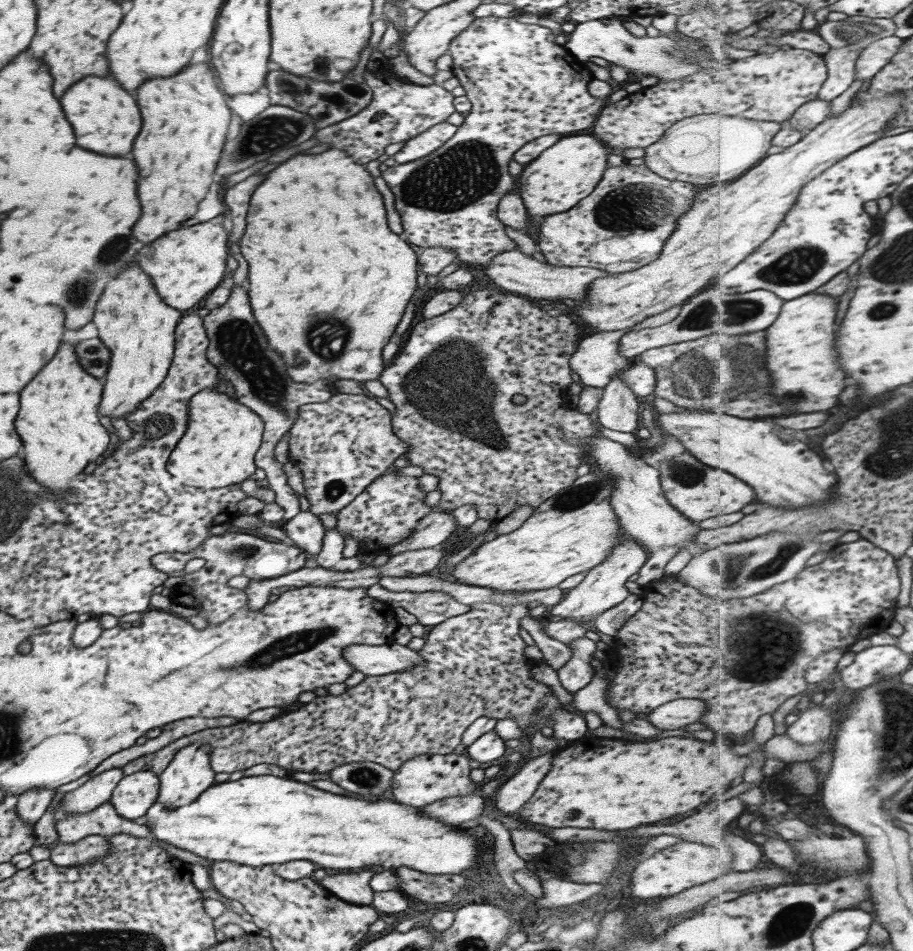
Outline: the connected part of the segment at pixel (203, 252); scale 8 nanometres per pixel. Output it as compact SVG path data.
M217 216L209 222L163 234L161 238L153 240L137 252L137 266L149 276L155 292L167 306L180 312L189 310L223 282L221 276L225 272L227 236L221 230L221 220L223 216Z

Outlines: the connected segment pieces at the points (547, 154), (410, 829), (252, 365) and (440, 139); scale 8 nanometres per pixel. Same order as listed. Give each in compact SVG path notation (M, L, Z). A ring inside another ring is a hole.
M587 132L567 134L543 150L521 169L515 192L521 197L527 212L528 236L537 238L537 228L545 216L565 212L590 194L601 179L610 151L595 136Z
M265 774L215 783L207 788L207 792L199 794L195 802L177 810L152 809L140 823L147 826L158 842L187 850L209 862L229 860L241 866L256 868L263 867L263 864L283 864L289 860L309 860L321 868L331 870L363 870L373 866L383 866L383 870L395 870L405 866L423 874L465 874L465 879L486 871L491 876L496 875L491 856L493 846L481 842L473 834L467 836L465 828L449 826L437 818L427 818L420 812L420 808L407 808L390 797L381 800L359 800L351 796L345 798L291 777L277 778ZM485 858L491 858L491 867L484 863Z
M231 286L227 300L202 318L202 326L208 339L206 360L218 370L221 380L232 390L236 400L263 420L263 438L255 452L254 464L256 468L263 470L264 484L273 490L274 503L283 508L283 522L300 510L309 511L306 498L293 492L291 486L287 486L283 465L274 460L273 449L283 434L289 432L299 407L329 399L333 392L329 383L326 380L309 384L295 383L287 377L281 358L267 346L259 326L255 324L247 294L241 286Z
M443 121L425 129L413 138L406 140L399 151L392 155L393 160L397 164L405 164L427 156L429 152L433 152L447 142L454 135L456 128L457 126Z

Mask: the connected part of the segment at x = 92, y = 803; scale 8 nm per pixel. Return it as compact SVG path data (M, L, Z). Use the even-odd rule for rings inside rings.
M109 768L89 779L79 787L63 793L59 804L53 808L53 820L63 815L88 814L110 801L110 795L115 785L123 778L120 768Z

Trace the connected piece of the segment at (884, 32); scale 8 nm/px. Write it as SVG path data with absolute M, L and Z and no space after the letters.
M850 16L845 20L825 20L816 28L817 33L831 46L827 54L823 54L823 60L827 64L827 80L819 91L819 100L835 100L841 96L857 78L857 59L873 41L893 36L897 32L897 24L891 18L869 18L868 16Z

